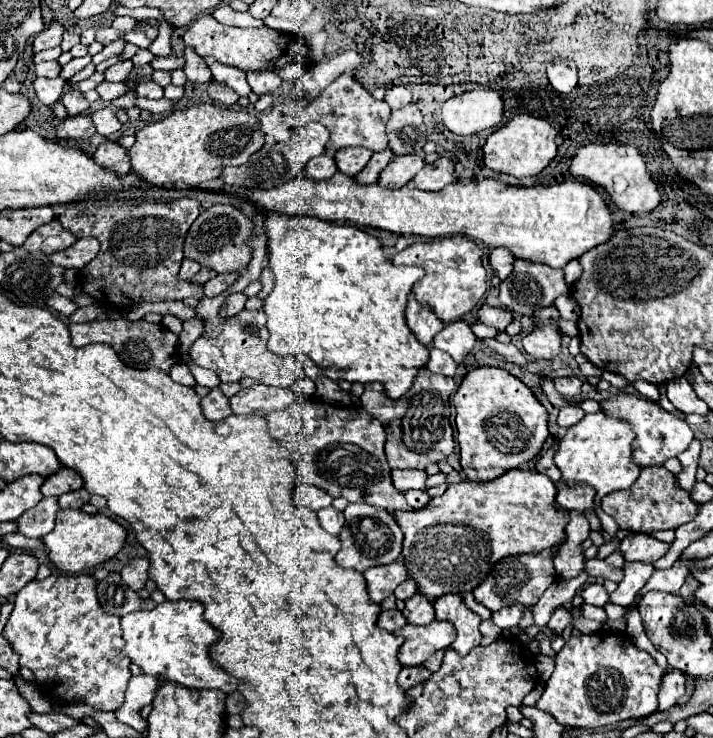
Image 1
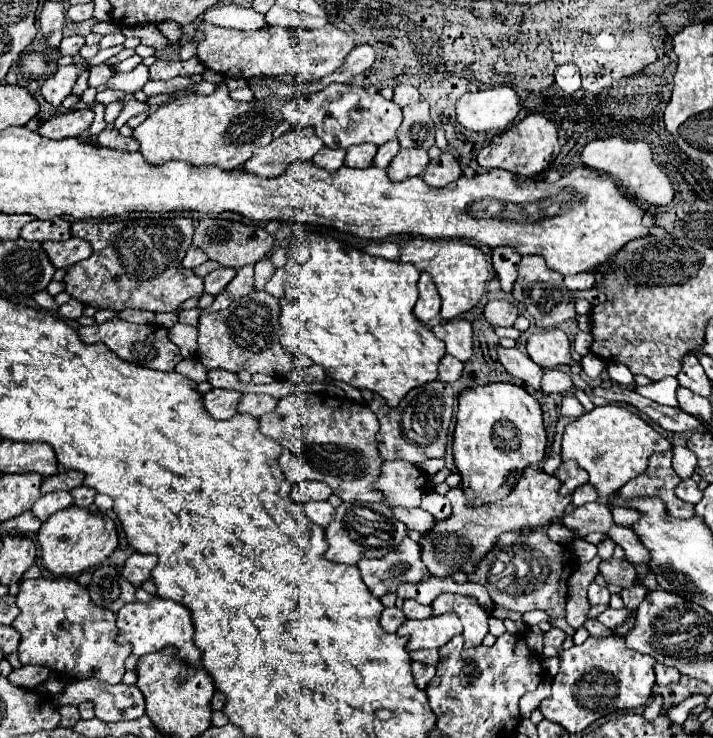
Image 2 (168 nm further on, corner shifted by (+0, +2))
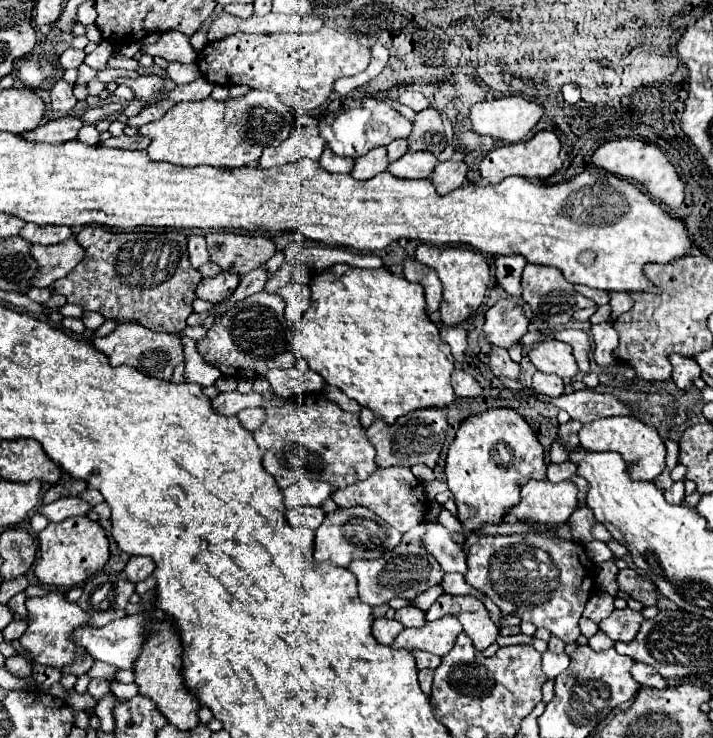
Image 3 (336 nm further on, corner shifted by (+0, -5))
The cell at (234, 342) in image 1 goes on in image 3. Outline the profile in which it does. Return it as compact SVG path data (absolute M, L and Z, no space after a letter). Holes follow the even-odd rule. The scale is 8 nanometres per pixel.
M258 292L248 296L222 316L214 318L214 324L208 330L206 338L196 342L198 352L206 362L212 362L214 366L230 366L246 378L262 376L262 372L270 368L294 366L296 356L288 350L290 332L286 328L290 326L284 318L284 306L286 304L278 294Z

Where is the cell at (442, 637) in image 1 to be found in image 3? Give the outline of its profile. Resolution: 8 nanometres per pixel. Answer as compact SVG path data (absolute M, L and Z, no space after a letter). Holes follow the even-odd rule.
M444 616L434 622L426 622L422 628L404 628L394 640L392 648L424 650L436 656L444 656L452 650L458 634L462 632L460 620L456 616Z

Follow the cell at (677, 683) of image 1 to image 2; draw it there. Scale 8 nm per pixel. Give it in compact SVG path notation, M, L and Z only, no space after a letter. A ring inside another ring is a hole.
M656 663L654 665L654 673L656 673L656 683L660 687L668 687L668 685L676 685L680 683L680 671L676 671L674 667L666 667L666 665L660 665Z

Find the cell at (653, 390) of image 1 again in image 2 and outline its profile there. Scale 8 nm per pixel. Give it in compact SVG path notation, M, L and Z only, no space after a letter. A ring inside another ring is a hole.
M610 363L608 365L608 375L612 381L620 383L620 385L634 385L634 375L626 365L620 363Z

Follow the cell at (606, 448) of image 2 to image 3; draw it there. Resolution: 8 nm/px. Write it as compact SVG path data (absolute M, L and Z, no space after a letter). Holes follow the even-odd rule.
M614 416L614 418L602 418L590 424L584 424L582 430L578 432L580 436L580 446L592 452L606 452L606 450L614 450L620 452L628 462L636 462L630 466L630 474L632 478L642 478L642 480L654 480L656 476L662 474L666 462L666 448L664 442L660 438L660 434L656 432L654 426L648 426L644 422L640 422L636 416Z

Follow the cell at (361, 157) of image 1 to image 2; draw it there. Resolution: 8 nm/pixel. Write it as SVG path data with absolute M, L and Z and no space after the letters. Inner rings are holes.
M352 145L352 147L346 149L344 165L366 169L366 167L372 165L372 157L376 155L376 151L378 151L376 145Z

